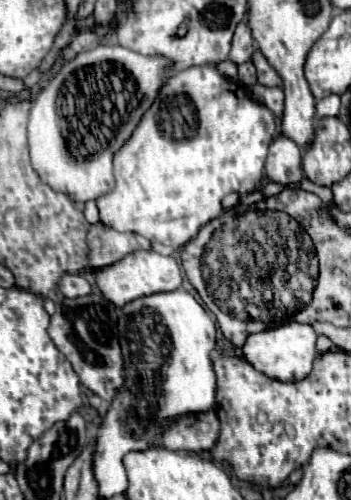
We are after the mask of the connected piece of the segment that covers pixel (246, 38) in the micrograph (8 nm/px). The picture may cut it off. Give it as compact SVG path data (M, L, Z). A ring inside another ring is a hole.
M242 21L242 23L236 27L236 31L234 31L232 49L230 49L228 59L234 61L234 63L238 63L238 65L240 65L240 63L246 63L246 61L250 61L254 49L256 49L256 43L254 43L254 39L252 39L252 31L250 31L248 23Z

